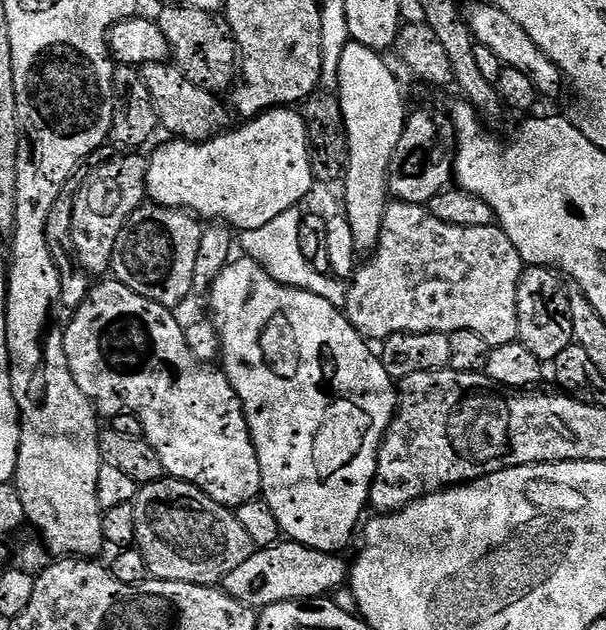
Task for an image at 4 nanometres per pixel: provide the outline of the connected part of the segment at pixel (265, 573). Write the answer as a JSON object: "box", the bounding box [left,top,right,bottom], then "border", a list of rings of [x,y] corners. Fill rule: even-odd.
{"box":[225,539,349,611],"border":[[[280,539],[268,549],[256,549],[249,559],[245,559],[245,563],[241,563],[241,567],[237,567],[237,571],[229,571],[225,591],[242,605],[250,605],[256,611],[282,601],[308,601],[314,597],[325,597],[334,594],[334,589],[342,585],[344,588],[348,580],[349,565],[341,558],[339,553],[317,551],[290,539]]]}

